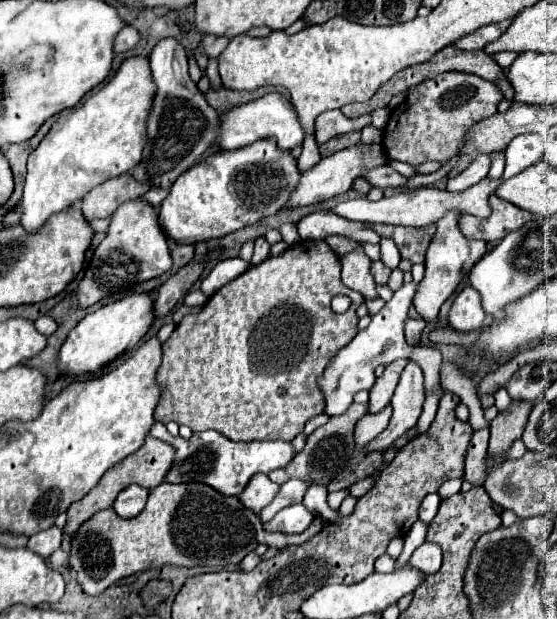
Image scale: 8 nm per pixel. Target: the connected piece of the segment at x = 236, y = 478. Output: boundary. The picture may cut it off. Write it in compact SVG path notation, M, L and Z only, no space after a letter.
M155 422L151 428L151 436L157 440L163 440L175 448L175 460L171 464L171 470L165 476L165 482L181 484L181 482L203 482L217 492L223 492L223 496L239 496L253 474L263 472L269 474L271 470L283 468L291 462L295 456L289 442L281 440L269 440L269 442L233 442L225 438L223 434L215 430L197 432L189 440L183 440L181 436L171 436L165 428L165 424Z

